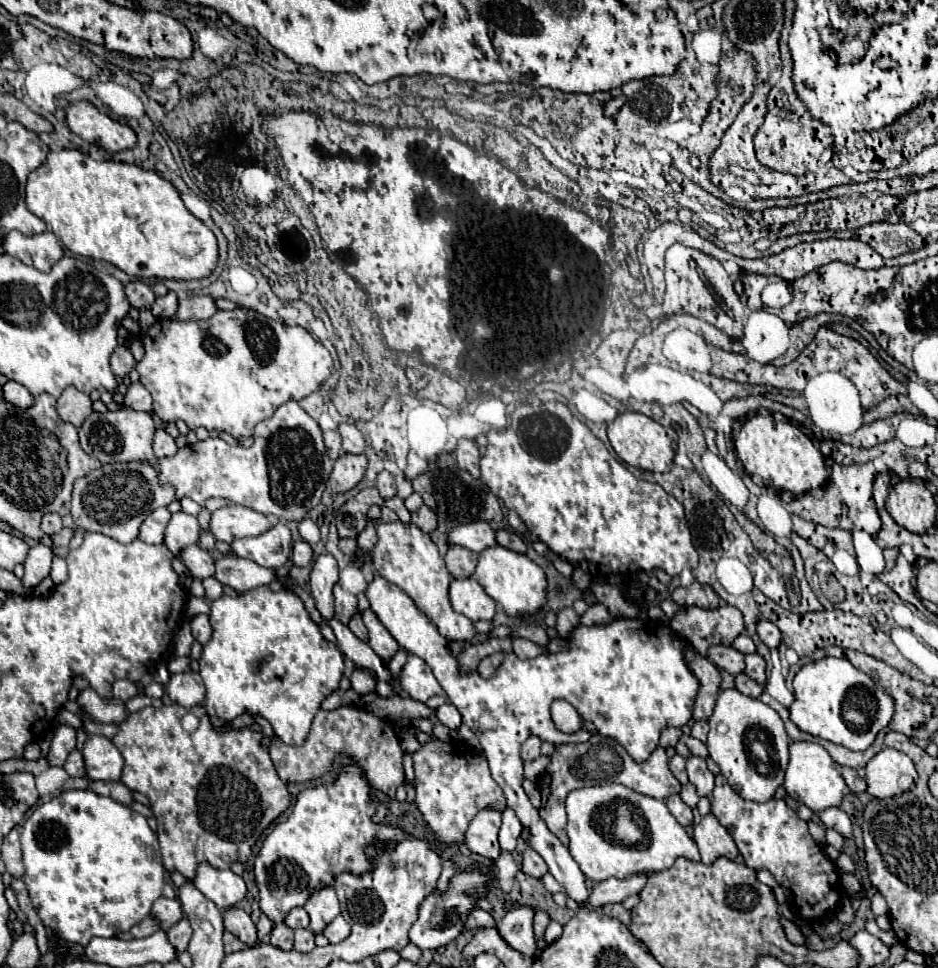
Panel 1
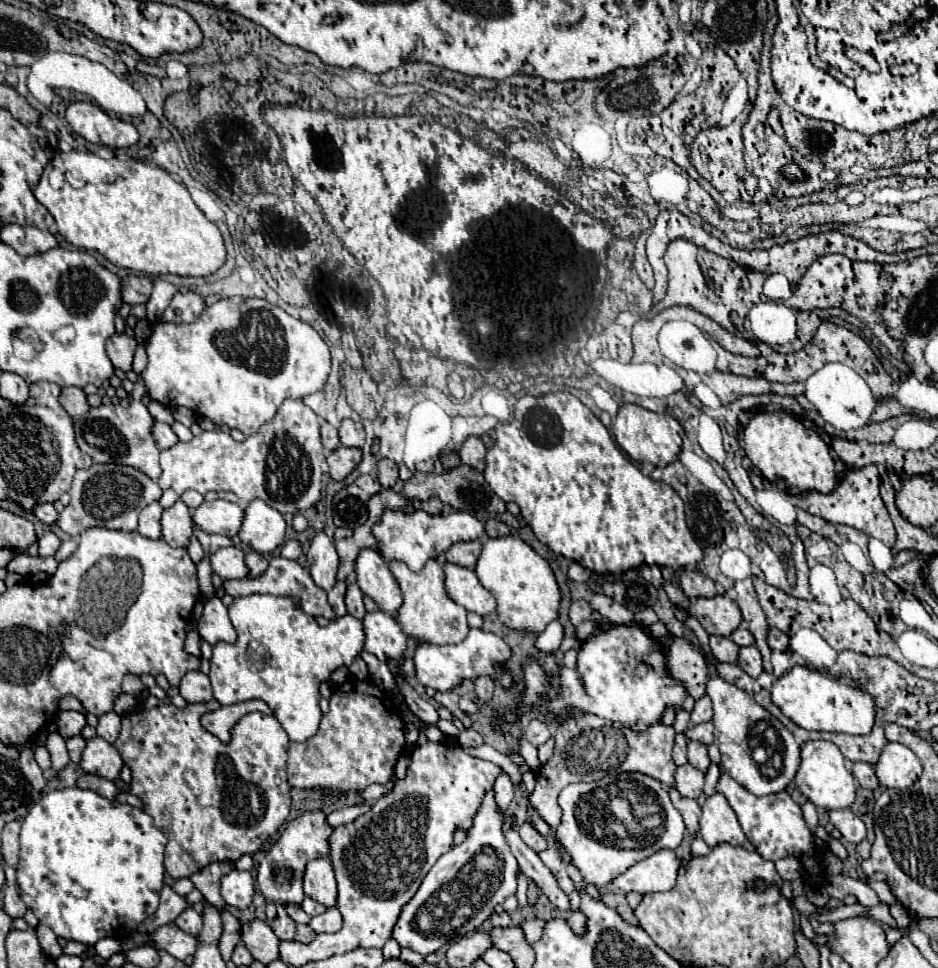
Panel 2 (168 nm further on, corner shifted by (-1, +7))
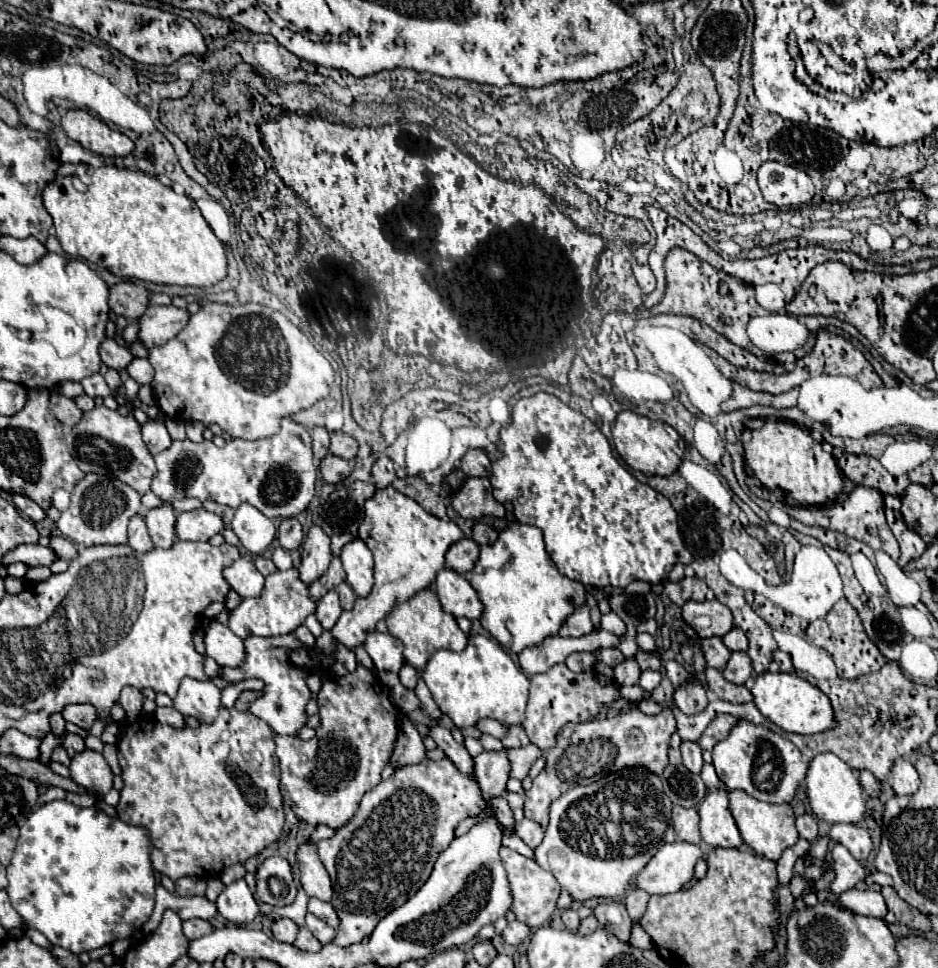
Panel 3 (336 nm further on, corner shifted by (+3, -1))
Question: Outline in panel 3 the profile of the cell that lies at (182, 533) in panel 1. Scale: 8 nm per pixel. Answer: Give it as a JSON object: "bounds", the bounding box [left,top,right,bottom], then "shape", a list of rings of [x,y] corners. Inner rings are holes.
{"bounds":[144,505,176,549],"shape":[[[162,505],[158,509],[150,509],[144,515],[150,537],[154,541],[156,547],[160,549],[170,549],[176,541],[176,513],[172,509],[172,505]]]}

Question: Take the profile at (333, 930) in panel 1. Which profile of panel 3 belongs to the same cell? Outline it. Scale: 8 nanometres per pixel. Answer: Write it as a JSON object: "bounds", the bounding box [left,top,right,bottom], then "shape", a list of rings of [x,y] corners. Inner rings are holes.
{"bounds":[306,913,336,945],"shape":[[[312,913],[306,915],[306,927],[312,931],[312,935],[314,935],[322,945],[330,943],[330,941],[334,939],[334,935],[336,935],[336,931],[334,931],[330,925],[326,925],[324,921],[320,921],[320,919],[314,917]]]}

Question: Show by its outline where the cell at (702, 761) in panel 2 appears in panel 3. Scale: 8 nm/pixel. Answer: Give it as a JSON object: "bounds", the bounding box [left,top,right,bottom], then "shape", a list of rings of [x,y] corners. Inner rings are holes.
{"bounds":[680,741,704,773],"shape":[[[684,741],[680,745],[680,751],[682,751],[682,761],[684,761],[684,767],[692,773],[700,773],[702,771],[702,765],[704,765],[704,759],[702,759],[702,749],[698,743],[692,743],[692,741]]]}

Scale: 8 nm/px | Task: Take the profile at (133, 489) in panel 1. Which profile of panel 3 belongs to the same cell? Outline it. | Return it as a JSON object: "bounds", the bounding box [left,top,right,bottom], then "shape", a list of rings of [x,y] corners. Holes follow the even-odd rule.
{"bounds":[56,473,140,545],"shape":[[[88,473],[72,491],[72,501],[66,511],[62,511],[60,519],[56,521],[60,533],[74,541],[76,545],[120,545],[128,541],[128,521],[140,511],[140,493],[134,491],[130,485],[110,479],[106,475]]]}

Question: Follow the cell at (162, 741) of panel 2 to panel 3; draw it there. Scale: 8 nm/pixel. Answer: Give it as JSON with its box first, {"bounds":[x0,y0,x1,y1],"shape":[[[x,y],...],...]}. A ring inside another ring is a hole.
{"bounds":[116,705,284,881],"shape":[[[224,705],[218,711],[218,717],[214,723],[200,723],[196,729],[192,727],[170,727],[160,723],[158,719],[150,717],[150,719],[140,719],[132,725],[128,725],[128,729],[124,731],[120,743],[118,743],[118,761],[122,767],[122,781],[124,781],[124,789],[120,791],[120,803],[116,805],[118,817],[124,823],[130,825],[142,825],[150,831],[152,837],[152,867],[170,877],[172,881],[180,879],[180,877],[200,877],[200,879],[212,879],[212,877],[220,877],[220,873],[224,869],[228,869],[230,865],[236,863],[244,863],[246,859],[258,855],[264,847],[268,847],[270,843],[274,843],[284,827],[284,809],[282,809],[282,795],[280,795],[280,769],[278,769],[278,757],[276,757],[276,745],[274,745],[274,731],[266,725],[266,721],[254,717],[248,711],[238,711],[238,709],[226,709]]]}

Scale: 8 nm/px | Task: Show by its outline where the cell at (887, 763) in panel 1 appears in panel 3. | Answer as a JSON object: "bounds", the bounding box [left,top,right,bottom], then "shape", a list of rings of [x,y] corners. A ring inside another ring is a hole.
{"bounds":[888,759,920,795],"shape":[[[898,759],[892,765],[890,777],[888,777],[888,785],[894,789],[896,795],[912,795],[918,791],[920,779],[918,773],[914,769],[914,765],[908,759]]]}

